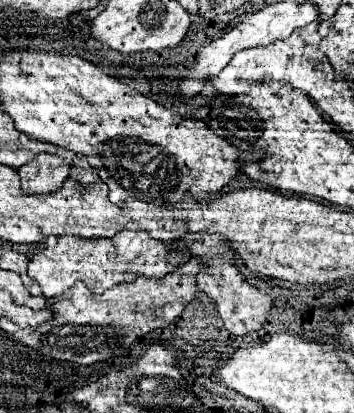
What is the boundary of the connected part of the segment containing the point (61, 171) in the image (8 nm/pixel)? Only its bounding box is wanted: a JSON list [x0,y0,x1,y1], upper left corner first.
[21,154,69,194]

